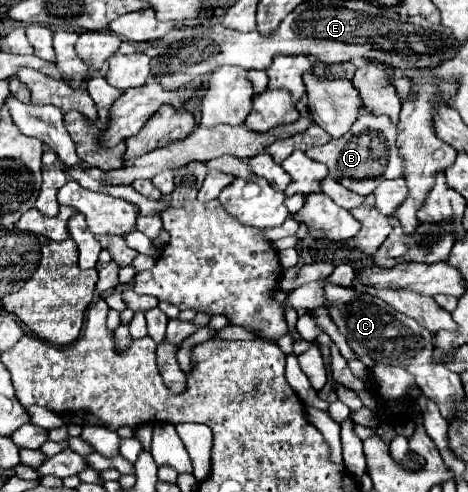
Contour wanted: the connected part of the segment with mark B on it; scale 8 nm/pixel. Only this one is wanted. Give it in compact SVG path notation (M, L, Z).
M361 114L343 138L333 138L323 146L313 146L305 154L317 162L323 162L329 168L329 176L341 182L347 190L367 196L383 180L395 180L403 176L403 160L397 154L395 138L397 126L387 116Z

